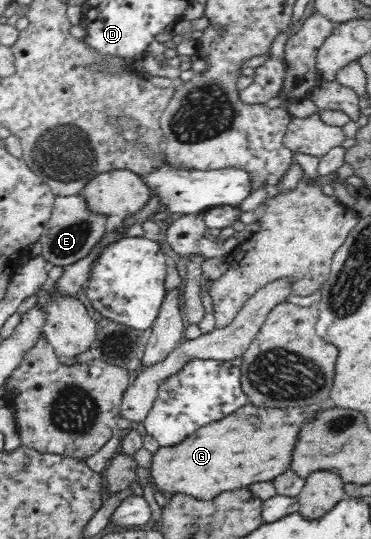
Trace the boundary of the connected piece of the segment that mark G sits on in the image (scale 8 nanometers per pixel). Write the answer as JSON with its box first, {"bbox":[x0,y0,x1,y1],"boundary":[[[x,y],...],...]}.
{"bbox":[150,402,324,500],"boundary":[[[248,402],[227,417],[205,424],[202,428],[196,430],[194,434],[188,436],[186,440],[180,442],[180,444],[158,448],[158,450],[152,454],[152,462],[150,466],[150,477],[155,484],[155,490],[158,490],[162,494],[163,492],[169,492],[172,496],[174,496],[174,494],[188,494],[197,500],[214,500],[214,498],[218,498],[218,494],[222,491],[231,491],[234,489],[241,489],[242,487],[249,487],[250,484],[256,482],[273,481],[279,474],[290,469],[292,450],[294,450],[294,446],[296,446],[296,442],[298,442],[298,434],[300,434],[300,430],[302,430],[302,426],[304,426],[310,418],[314,418],[314,416],[318,414],[318,410],[324,410],[324,404],[312,404],[312,406],[292,408],[258,408],[258,406],[254,406],[254,404]]]}

